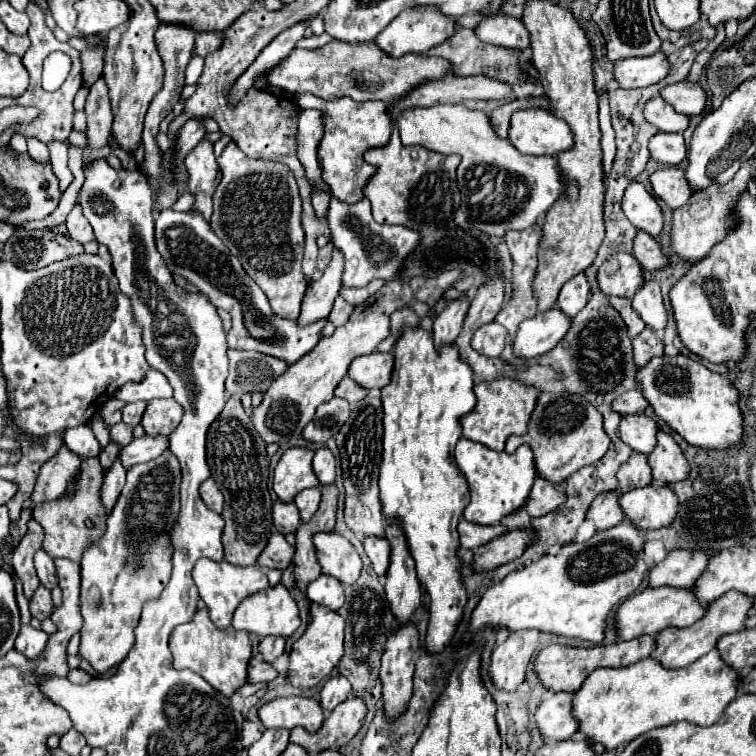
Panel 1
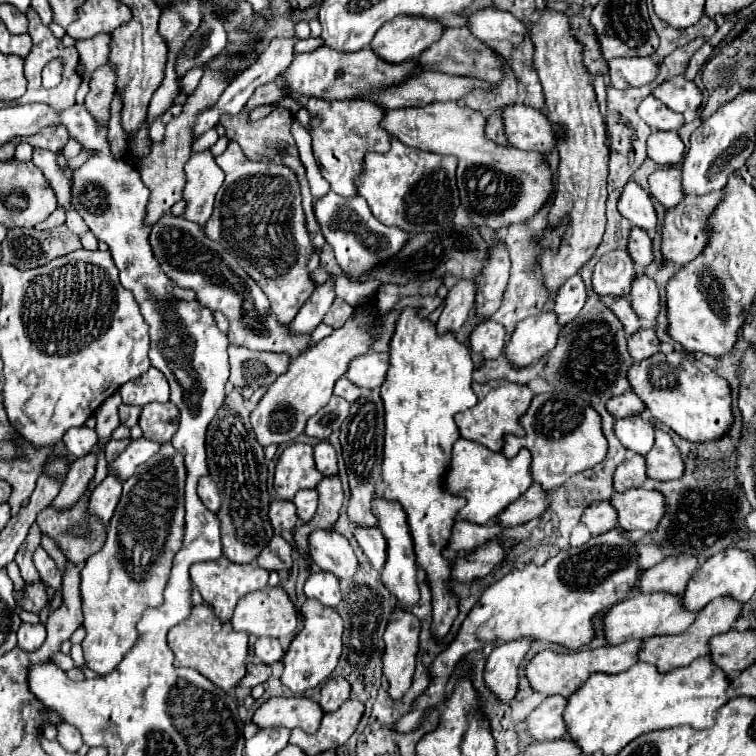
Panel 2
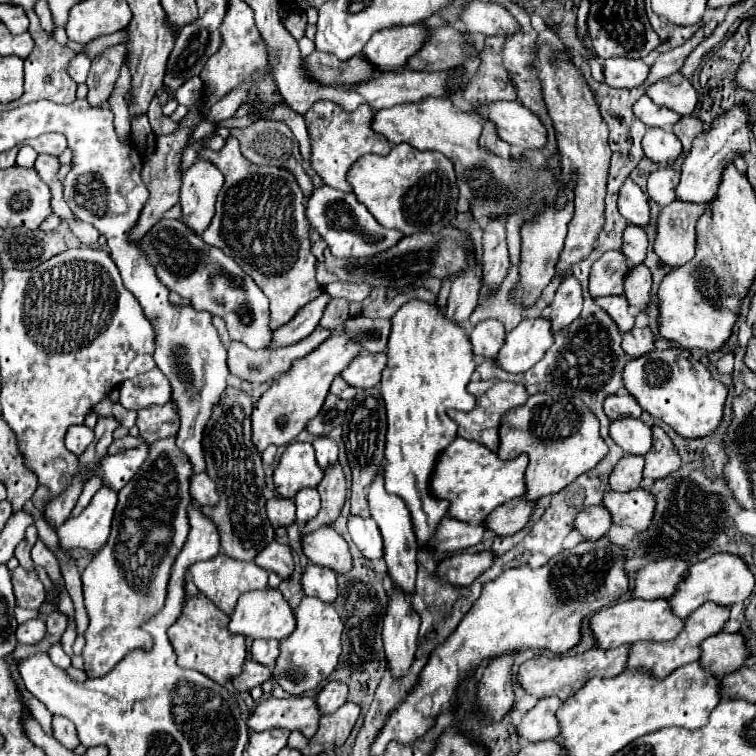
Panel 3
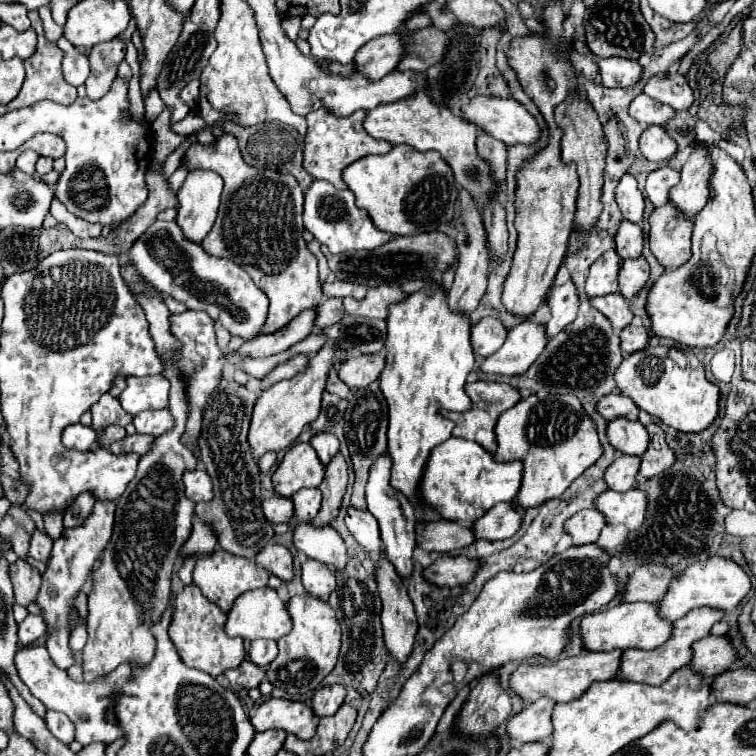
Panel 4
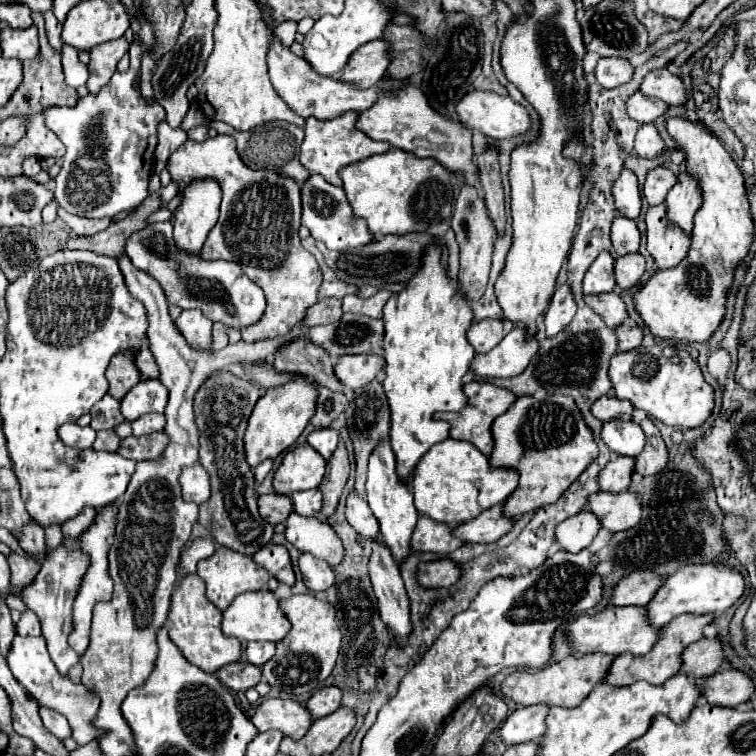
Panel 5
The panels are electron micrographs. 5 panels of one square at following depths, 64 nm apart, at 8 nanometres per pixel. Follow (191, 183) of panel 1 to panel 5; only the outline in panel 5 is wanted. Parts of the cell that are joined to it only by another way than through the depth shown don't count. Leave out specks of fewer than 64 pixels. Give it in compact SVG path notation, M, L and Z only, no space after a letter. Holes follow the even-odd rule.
M194 182L184 192L182 206L174 216L174 244L188 254L200 254L208 232L218 220L218 182Z

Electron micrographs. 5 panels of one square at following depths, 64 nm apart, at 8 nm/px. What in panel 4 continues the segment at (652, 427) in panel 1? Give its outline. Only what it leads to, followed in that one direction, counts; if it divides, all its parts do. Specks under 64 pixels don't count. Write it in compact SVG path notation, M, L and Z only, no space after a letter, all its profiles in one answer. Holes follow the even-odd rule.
M626 418L612 420L606 426L606 438L614 446L614 450L622 454L634 454L634 456L642 456L650 442L646 428L638 420L630 422Z

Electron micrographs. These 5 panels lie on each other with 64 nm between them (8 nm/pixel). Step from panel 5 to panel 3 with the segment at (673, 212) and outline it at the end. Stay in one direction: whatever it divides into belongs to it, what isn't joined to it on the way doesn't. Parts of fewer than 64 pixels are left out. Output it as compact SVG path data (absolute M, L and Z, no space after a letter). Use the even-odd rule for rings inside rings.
M734 106L730 112L724 112L714 120L710 132L694 138L692 150L682 164L680 184L674 188L676 200L704 204L714 198L714 190L718 190L718 178L726 168L726 162L734 162L736 154L746 154L750 148L750 128L748 128L748 110L746 106Z

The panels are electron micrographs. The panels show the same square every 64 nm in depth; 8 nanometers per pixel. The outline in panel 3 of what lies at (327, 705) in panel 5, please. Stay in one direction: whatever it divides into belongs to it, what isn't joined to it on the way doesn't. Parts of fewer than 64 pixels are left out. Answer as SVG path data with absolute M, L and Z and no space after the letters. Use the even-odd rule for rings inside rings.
M332 680L318 692L316 706L318 706L320 714L332 714L346 702L346 696L348 696L348 686Z

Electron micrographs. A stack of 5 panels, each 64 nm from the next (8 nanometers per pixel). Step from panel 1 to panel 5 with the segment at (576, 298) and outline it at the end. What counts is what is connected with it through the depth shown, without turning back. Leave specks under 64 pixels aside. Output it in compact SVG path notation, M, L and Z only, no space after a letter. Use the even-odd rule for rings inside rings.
M566 284L558 286L554 292L554 298L550 302L550 308L546 310L544 324L546 324L546 336L554 336L560 330L564 330L570 320L576 314L576 302L570 294L570 288Z

